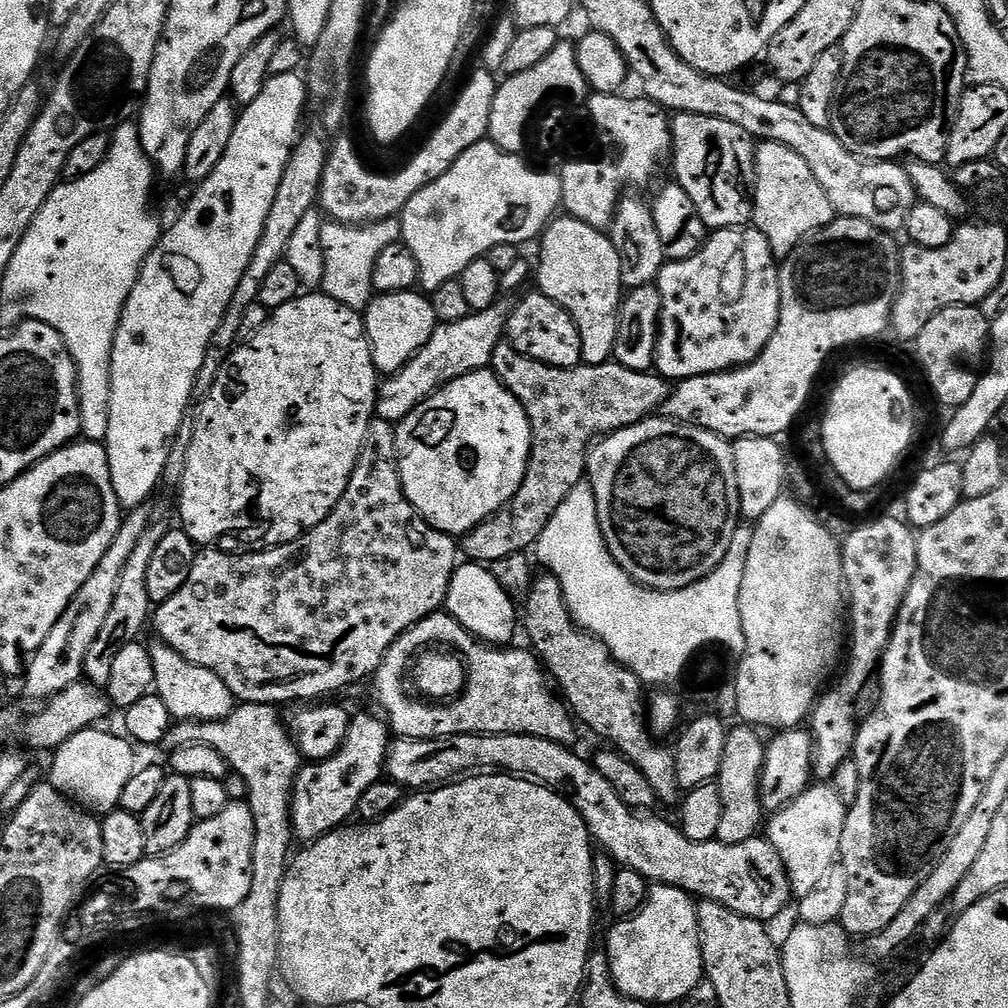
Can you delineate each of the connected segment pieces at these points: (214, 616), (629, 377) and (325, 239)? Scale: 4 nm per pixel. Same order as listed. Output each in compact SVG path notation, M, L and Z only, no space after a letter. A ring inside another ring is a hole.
M373 418L366 426L366 438L362 442L362 450L358 454L358 462L354 466L352 476L348 479L346 490L342 498L330 510L330 514L318 526L303 532L294 542L265 547L265 552L248 552L245 556L231 556L228 552L219 552L219 547L208 546L197 551L194 567L190 570L190 578L182 585L182 590L174 594L166 602L162 602L155 609L150 624L158 635L159 643L170 646L186 662L194 662L194 666L206 666L206 670L214 670L226 686L236 695L237 701L245 704L275 704L285 706L291 700L296 702L316 702L321 698L328 698L331 692L340 692L359 680L367 681L375 673L382 662L386 650L395 640L411 633L412 628L422 618L441 611L448 599L448 587L458 567L458 544L453 537L431 528L424 521L418 510L406 498L404 487L400 481L400 469L396 467L396 430L391 420Z
M502 342L494 350L490 370L503 382L506 390L510 390L510 394L514 394L514 398L522 402L532 431L532 449L520 492L514 494L514 498L510 498L510 502L499 508L486 522L462 537L463 555L465 552L469 561L485 566L491 566L498 558L510 558L510 554L527 553L535 545L542 530L546 530L554 510L558 510L558 506L566 502L566 494L570 494L570 490L574 490L574 486L585 479L588 471L588 450L593 443L609 436L611 432L629 428L659 413L673 389L673 385L655 370L635 372L615 362L582 362L573 368L555 368L534 358L526 358L513 344L507 342Z
M397 217L363 225L325 221L322 228L323 282L320 287L323 295L356 311L364 311L374 298L374 262L386 246L399 243L402 237L403 232Z

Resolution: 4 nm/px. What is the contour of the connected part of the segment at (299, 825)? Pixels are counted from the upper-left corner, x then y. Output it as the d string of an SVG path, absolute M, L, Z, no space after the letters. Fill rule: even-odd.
M360 712L351 717L342 746L328 760L308 762L301 767L292 787L292 834L297 841L311 842L347 825L357 815L362 794L382 780L388 757L390 728L376 716Z

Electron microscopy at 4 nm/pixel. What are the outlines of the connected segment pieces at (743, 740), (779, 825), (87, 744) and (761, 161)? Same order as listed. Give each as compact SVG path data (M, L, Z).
M751 726L739 727L733 727L728 733L720 774L714 781L716 789L722 794L722 818L718 822L716 839L723 844L746 842L751 836L757 835L766 816L760 805L760 775L766 744L763 739L760 741L761 733L757 729Z
M816 782L802 794L798 794L798 798L791 800L786 807L771 813L766 824L766 838L774 846L774 850L778 850L778 858L782 858L786 866L793 897L810 894L810 890L814 890L816 883L825 876L826 870L837 863L848 809L849 805L838 798L831 783Z
M99 727L88 728L55 749L50 777L52 787L93 814L107 814L119 809L122 789L138 767L136 756L132 753L133 745L123 735L120 737L112 732L100 731Z
M765 140L756 146L756 186L752 197L751 223L768 239L772 254L783 258L812 232L824 228L834 218L826 190L818 186L818 178L806 161L790 146Z

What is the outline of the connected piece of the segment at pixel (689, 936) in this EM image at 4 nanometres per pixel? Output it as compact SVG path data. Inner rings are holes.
M652 884L639 911L635 915L615 921L617 924L608 932L606 951L608 968L612 971L612 983L622 996L627 996L630 1000L641 1000L645 1006L652 1004L676 1006L705 979L696 906L697 901L680 888Z

